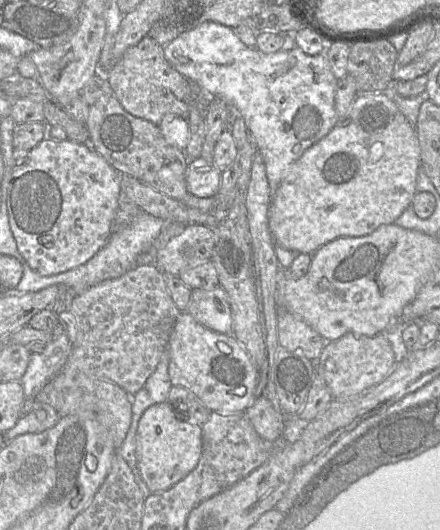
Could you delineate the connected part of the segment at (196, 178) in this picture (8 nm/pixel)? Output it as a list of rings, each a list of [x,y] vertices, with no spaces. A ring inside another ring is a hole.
[[[189,160],[186,171],[188,193],[199,198],[214,197],[220,191],[221,171],[213,161]]]

